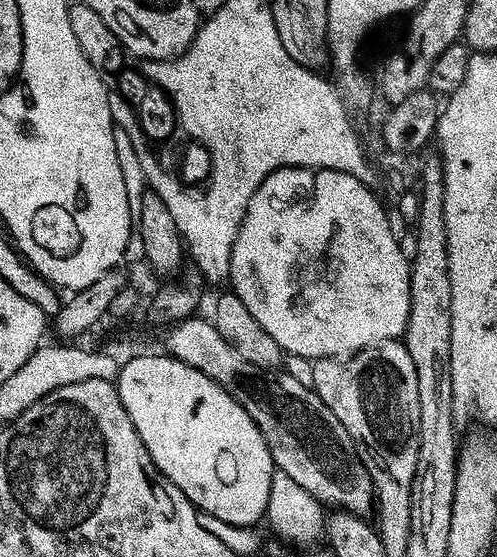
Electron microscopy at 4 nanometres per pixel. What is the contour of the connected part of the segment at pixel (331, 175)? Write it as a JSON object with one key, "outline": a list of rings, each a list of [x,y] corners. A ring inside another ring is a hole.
{"outline":[[[282,167],[280,171],[274,171],[269,177],[265,177],[265,181],[257,189],[257,193],[253,193],[253,197],[249,201],[247,212],[243,218],[243,224],[239,226],[239,232],[237,233],[235,244],[231,250],[231,278],[229,283],[233,288],[235,295],[245,303],[245,308],[256,318],[257,324],[261,325],[261,328],[265,329],[265,332],[269,333],[269,336],[273,337],[274,341],[277,341],[277,345],[280,346],[283,353],[296,355],[297,357],[305,357],[312,361],[316,359],[338,359],[348,355],[356,355],[356,353],[364,351],[367,347],[376,347],[378,343],[390,343],[398,340],[400,336],[404,334],[410,313],[411,264],[408,256],[403,256],[403,251],[399,248],[398,241],[395,240],[395,231],[391,228],[391,219],[387,216],[387,211],[383,208],[382,201],[374,195],[375,193],[376,192],[372,190],[372,188],[367,187],[361,181],[357,181],[357,177],[353,177],[349,173],[341,173],[340,171],[320,171],[313,167]]]}

